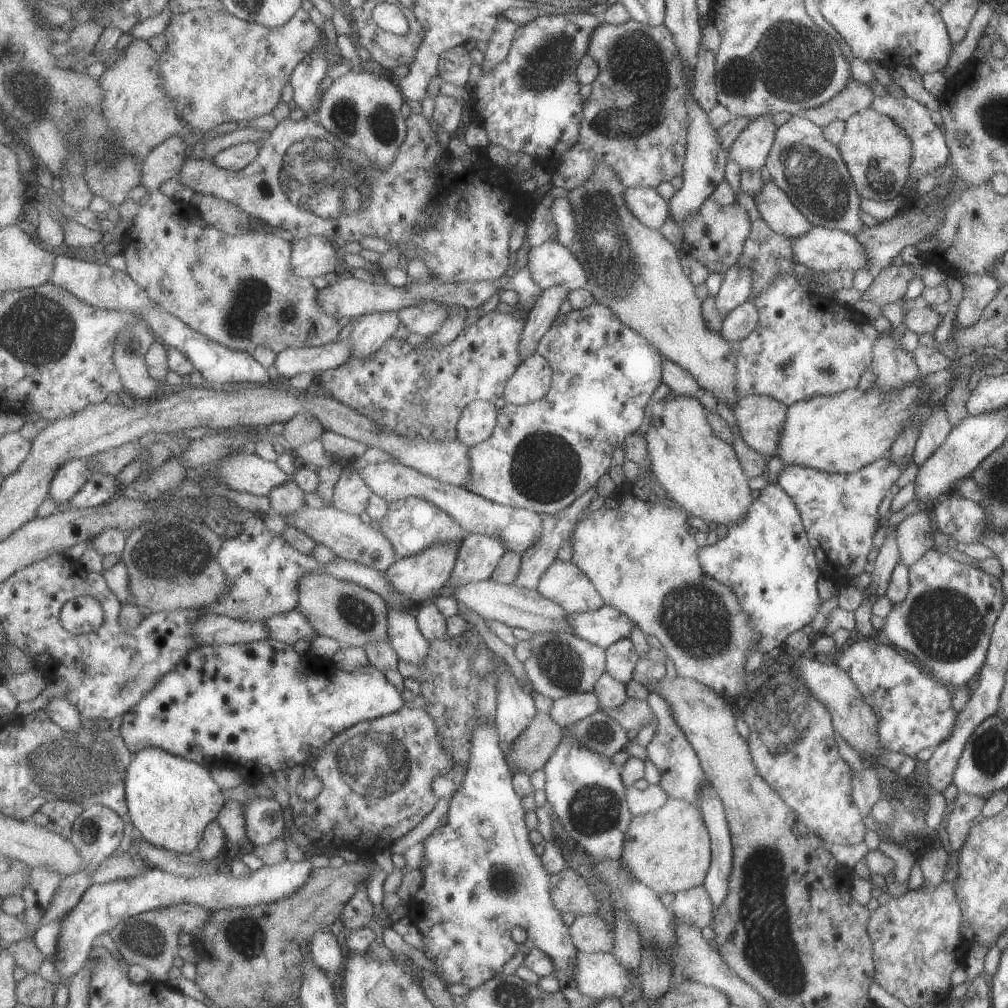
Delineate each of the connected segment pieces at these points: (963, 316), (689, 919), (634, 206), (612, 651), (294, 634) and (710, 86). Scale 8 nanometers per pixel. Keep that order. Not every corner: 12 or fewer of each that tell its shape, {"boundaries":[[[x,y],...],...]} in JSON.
{"boundaries":[[[990,273],[961,279],[963,298],[956,309],[960,328],[976,324],[998,294]],[[704,885],[675,893],[672,911],[703,929],[714,920]],[[628,187],[630,212],[650,228],[671,216],[656,188]],[[629,638],[605,648],[606,671],[622,684],[641,658]],[[300,608],[264,620],[270,638],[294,644],[318,638]],[[700,40],[692,96],[704,112],[718,105],[715,53]]]}

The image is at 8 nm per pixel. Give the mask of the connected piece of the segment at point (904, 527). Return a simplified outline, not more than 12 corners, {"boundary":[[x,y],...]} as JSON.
{"boundary":[[908,515],[896,530],[899,562],[912,566],[934,548],[932,516]]}

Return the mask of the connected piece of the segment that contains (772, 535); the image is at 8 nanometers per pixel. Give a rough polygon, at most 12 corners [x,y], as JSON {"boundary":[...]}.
{"boundary":[[768,483],[702,570],[783,646],[822,608],[798,507]]}

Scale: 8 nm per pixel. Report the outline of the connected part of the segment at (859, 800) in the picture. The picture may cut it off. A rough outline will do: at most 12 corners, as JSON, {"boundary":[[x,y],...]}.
{"boundary":[[876,768],[852,773],[854,802],[861,817],[884,795]]}

